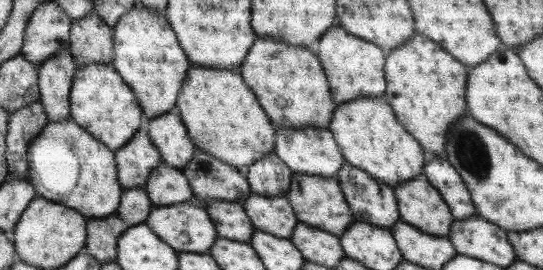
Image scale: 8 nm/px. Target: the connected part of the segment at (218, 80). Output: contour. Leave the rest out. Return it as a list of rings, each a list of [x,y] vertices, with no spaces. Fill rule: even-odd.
[[[190,65],[176,99],[176,107],[195,149],[242,172],[273,151],[275,128],[238,73]]]

